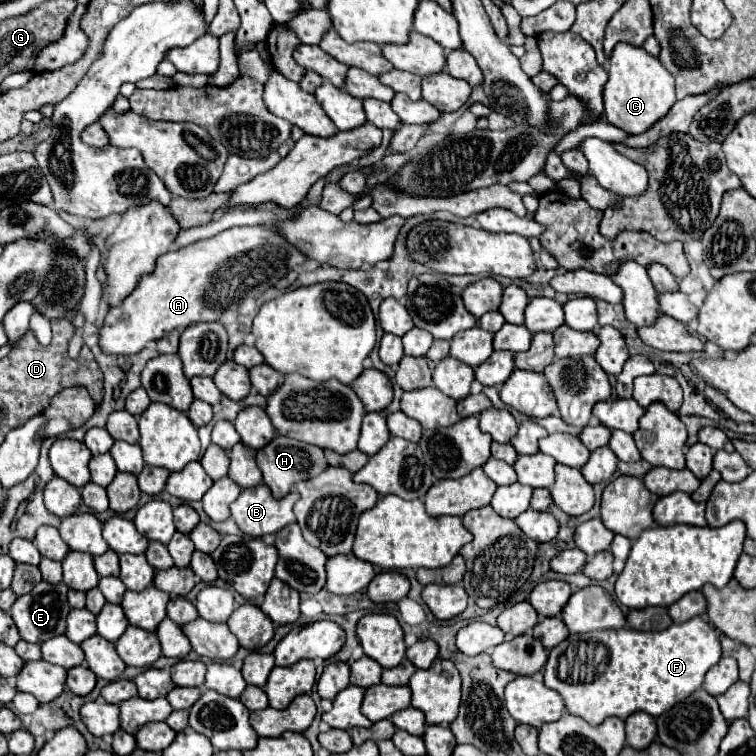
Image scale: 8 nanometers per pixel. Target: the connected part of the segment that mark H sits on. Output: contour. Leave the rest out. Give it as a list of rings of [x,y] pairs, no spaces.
[[[279,435],[273,443],[269,443],[267,447],[257,451],[257,465],[263,473],[265,485],[269,485],[273,497],[279,499],[279,497],[285,497],[291,491],[293,483],[319,475],[327,467],[327,461],[325,461],[323,449],[309,445],[309,443],[301,443],[301,441],[291,439],[291,437]]]

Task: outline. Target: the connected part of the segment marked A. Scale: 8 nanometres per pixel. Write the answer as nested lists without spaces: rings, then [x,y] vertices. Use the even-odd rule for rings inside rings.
[[[275,225],[231,227],[211,239],[195,241],[159,257],[151,275],[143,277],[133,295],[119,307],[111,307],[101,329],[101,349],[107,353],[133,355],[147,341],[157,341],[173,329],[193,323],[219,321],[227,309],[237,309],[243,297],[261,295],[307,257],[287,243]]]

